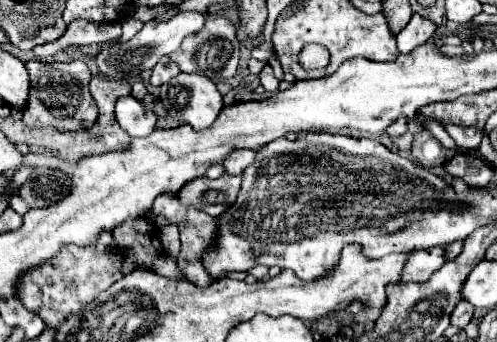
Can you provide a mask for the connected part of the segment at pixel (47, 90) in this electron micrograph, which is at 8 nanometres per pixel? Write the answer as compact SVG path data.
M32 59L26 63L30 75L30 95L22 109L24 123L28 127L58 127L68 131L90 129L98 117L98 107L88 91L90 69L82 61L72 63L42 63Z

